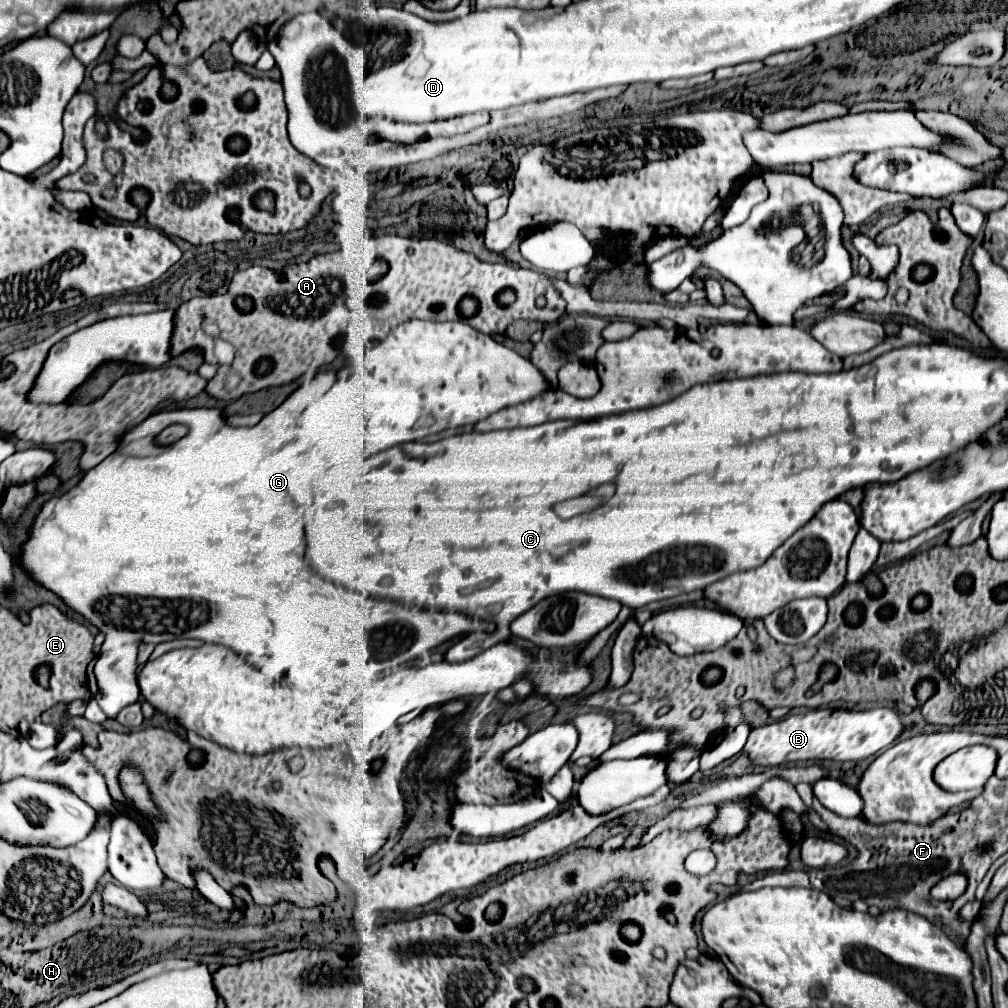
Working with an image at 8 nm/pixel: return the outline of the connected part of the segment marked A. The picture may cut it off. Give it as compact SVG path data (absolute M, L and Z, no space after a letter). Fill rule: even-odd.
M321 254L303 264L287 264L279 272L261 266L239 270L225 294L191 298L175 310L171 356L179 356L187 350L197 350L203 354L203 360L207 364L217 364L217 358L213 354L215 338L207 338L201 328L203 320L207 318L219 326L219 338L235 346L235 360L231 364L231 370L241 376L241 382L235 390L225 390L223 378L227 372L217 372L211 380L207 380L205 388L205 392L213 398L231 402L241 394L287 384L287 380L291 382L305 372L317 372L317 368L335 360L333 346L349 322L345 298L351 290L353 280L349 280L349 270L345 270L343 278L337 278L333 264L339 264L339 260L331 260L331 254ZM237 296L251 298L253 308L249 312L239 310L235 304ZM259 360L271 362L271 368L261 376L257 374Z

